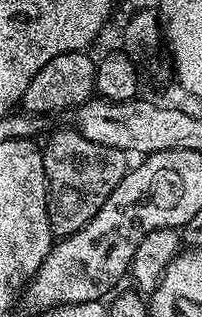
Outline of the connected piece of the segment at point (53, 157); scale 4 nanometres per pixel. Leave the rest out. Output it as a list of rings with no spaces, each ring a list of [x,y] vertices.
[[[71,126],[53,133],[47,145],[42,145],[41,155],[41,176],[47,182],[47,217],[52,233],[59,238],[82,230],[97,210],[105,206],[109,194],[113,194],[123,175],[129,171],[127,152],[89,141]]]

